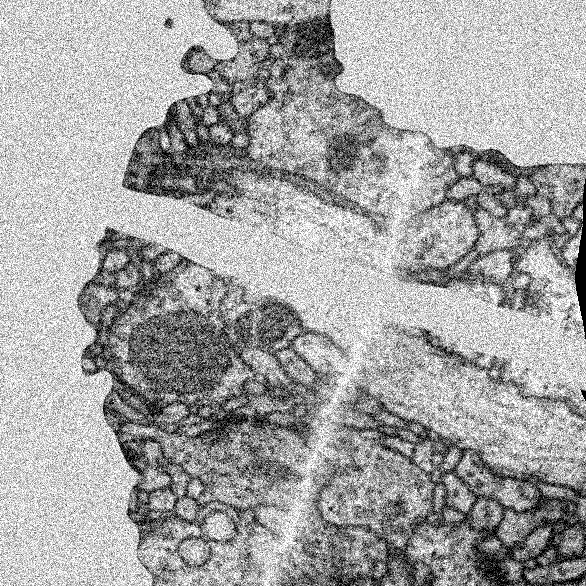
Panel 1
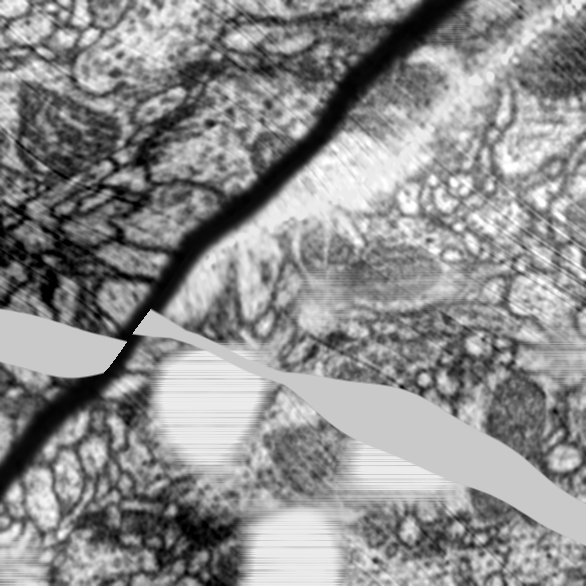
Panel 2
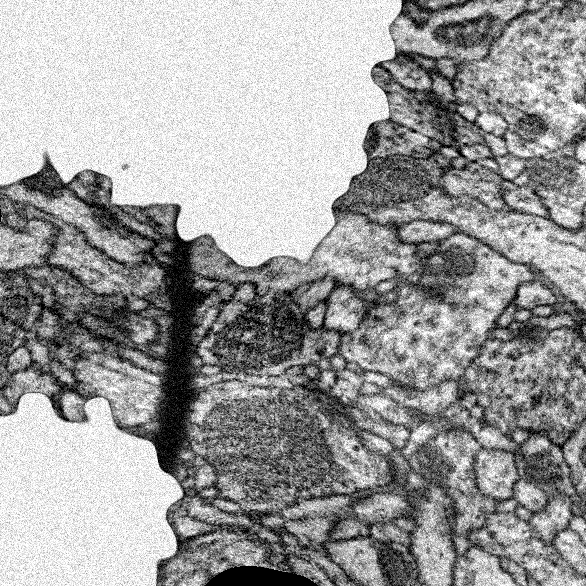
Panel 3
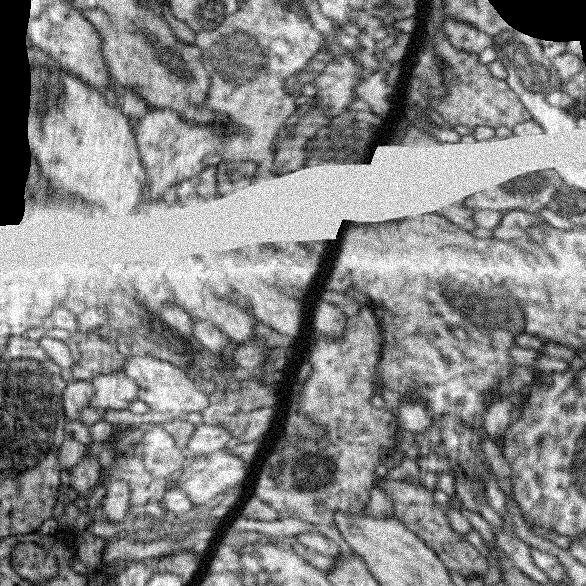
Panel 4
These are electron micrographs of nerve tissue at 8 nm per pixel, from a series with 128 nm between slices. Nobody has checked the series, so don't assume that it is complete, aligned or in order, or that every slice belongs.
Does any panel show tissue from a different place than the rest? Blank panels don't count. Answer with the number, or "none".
none

